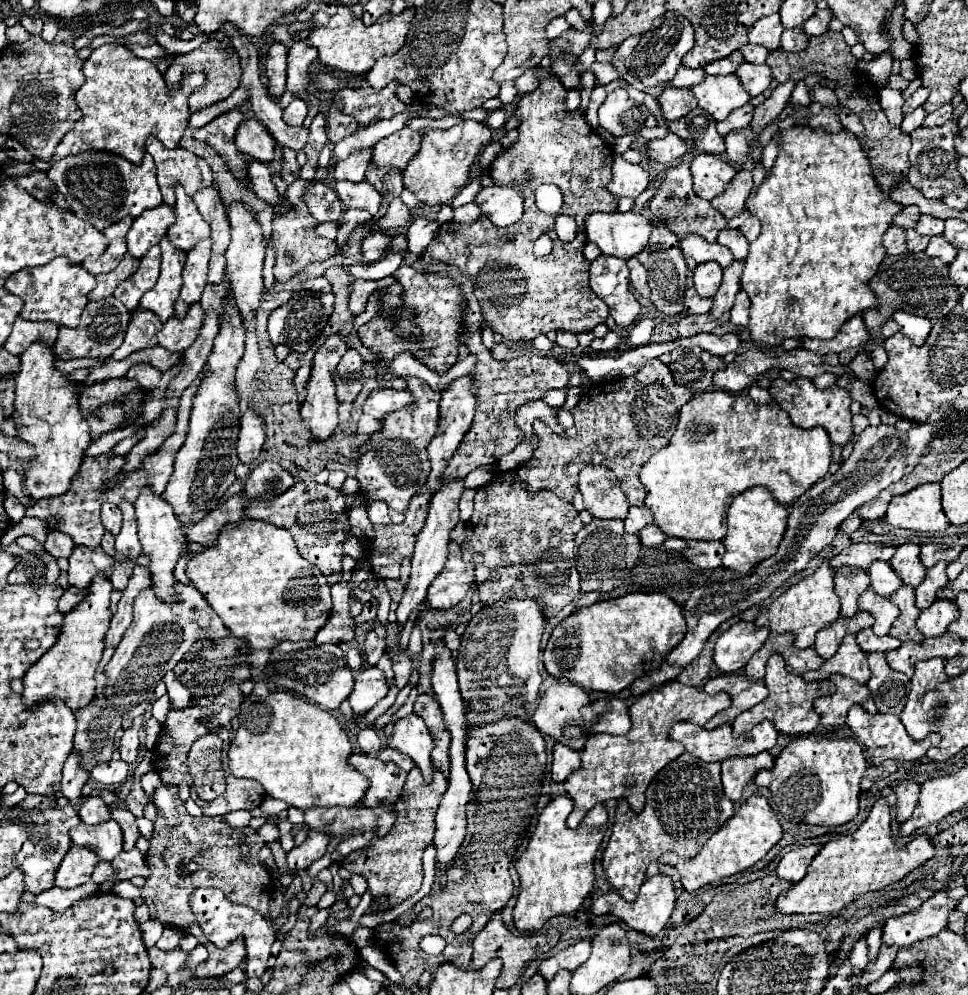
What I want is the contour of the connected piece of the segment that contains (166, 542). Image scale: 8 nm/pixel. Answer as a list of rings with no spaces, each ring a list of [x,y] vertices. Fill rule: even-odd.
[[[145,485],[141,489],[141,493],[135,501],[135,515],[137,515],[137,525],[139,525],[139,541],[143,545],[143,551],[151,557],[149,571],[151,571],[155,591],[159,593],[159,597],[163,601],[175,601],[173,569],[175,569],[175,563],[177,563],[179,555],[187,547],[185,535],[183,535],[183,525],[179,523],[173,507],[167,501],[163,501],[163,497],[157,495],[151,485]]]

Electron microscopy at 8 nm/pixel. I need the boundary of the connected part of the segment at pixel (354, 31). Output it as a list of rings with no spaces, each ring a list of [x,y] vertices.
[[[337,5],[337,13],[329,19],[327,25],[313,29],[307,43],[317,47],[321,65],[343,73],[365,75],[381,55],[393,55],[403,47],[411,19],[413,19],[413,7],[407,7],[399,15],[385,13],[371,27],[367,27],[363,25],[361,19],[351,15],[351,9],[347,5]]]

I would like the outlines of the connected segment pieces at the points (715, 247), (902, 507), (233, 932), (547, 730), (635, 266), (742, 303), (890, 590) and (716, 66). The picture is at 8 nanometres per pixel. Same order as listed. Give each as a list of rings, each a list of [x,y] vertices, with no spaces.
[[[687,235],[679,243],[681,251],[685,257],[693,257],[697,263],[707,263],[707,261],[717,261],[721,267],[729,267],[733,263],[731,251],[719,243],[707,243],[699,235]]]
[[[923,483],[905,495],[893,497],[885,519],[903,529],[937,533],[947,529],[947,517],[941,509],[941,485]]]
[[[195,889],[195,893],[191,893],[189,903],[203,932],[210,932],[210,938],[215,939],[216,947],[221,949],[226,947],[226,934],[229,939],[237,939],[239,935],[245,939],[247,949],[245,973],[247,977],[261,977],[263,971],[267,969],[267,959],[271,955],[271,945],[275,941],[275,929],[271,927],[271,923],[255,909],[231,903],[219,889]]]
[[[557,683],[543,693],[531,721],[543,735],[551,735],[563,745],[581,749],[587,741],[587,733],[583,731],[579,709],[587,703],[589,695],[579,685]]]
[[[635,257],[627,259],[627,267],[631,269],[631,285],[633,285],[633,289],[635,289],[639,295],[649,297],[649,287],[647,287],[647,271],[645,271],[645,267],[643,267],[643,265],[641,265]]]
[[[741,289],[737,293],[737,299],[735,299],[735,305],[733,309],[729,311],[729,321],[735,323],[735,325],[747,325],[747,319],[749,319],[749,297],[747,293]]]
[[[875,561],[869,567],[869,577],[871,577],[871,589],[881,597],[891,597],[903,585],[901,577],[893,571],[891,563],[887,561]]]
[[[735,51],[731,55],[727,55],[725,59],[717,59],[715,63],[709,63],[705,65],[705,73],[707,75],[729,75],[729,73],[735,73],[737,67],[743,63],[743,55],[741,51]]]

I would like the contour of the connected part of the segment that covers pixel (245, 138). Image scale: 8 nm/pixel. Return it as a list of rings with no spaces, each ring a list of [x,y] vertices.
[[[245,119],[239,125],[235,133],[235,145],[241,153],[249,155],[251,159],[259,159],[263,163],[275,157],[275,139],[257,119]]]

